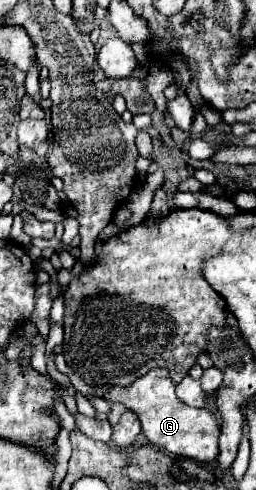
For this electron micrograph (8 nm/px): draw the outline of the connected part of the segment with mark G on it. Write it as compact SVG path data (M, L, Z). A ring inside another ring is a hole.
M155 368L129 386L115 386L105 394L105 398L121 402L129 410L133 410L141 418L145 438L163 452L169 452L171 456L183 456L201 464L215 462L215 458L219 456L217 440L221 426L217 416L207 408L183 406L183 402L179 402L175 394L175 382L171 382L167 370Z

